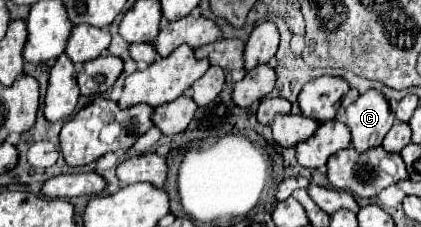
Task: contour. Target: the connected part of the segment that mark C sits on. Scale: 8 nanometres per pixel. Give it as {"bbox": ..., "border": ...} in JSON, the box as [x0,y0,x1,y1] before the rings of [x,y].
{"bbox":[347,90,395,152],"border":[[[369,90],[361,94],[347,110],[347,126],[351,130],[351,146],[357,152],[381,146],[385,134],[395,124],[395,116],[389,102],[379,90]]]}

